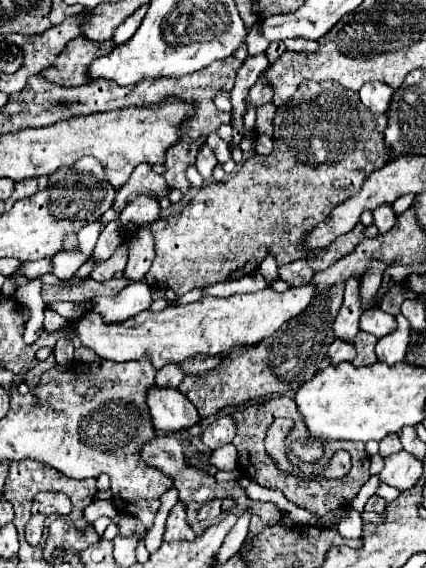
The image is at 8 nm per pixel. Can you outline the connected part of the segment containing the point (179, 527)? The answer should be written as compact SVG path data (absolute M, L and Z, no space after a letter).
M177 503L167 517L163 541L171 543L171 541L193 541L193 539L195 539L195 533L191 531L191 527L185 521L185 505Z

